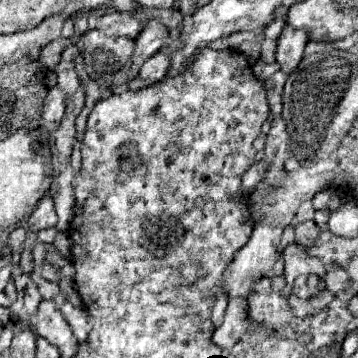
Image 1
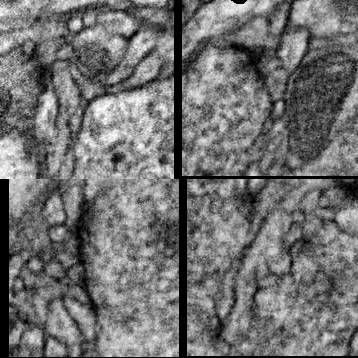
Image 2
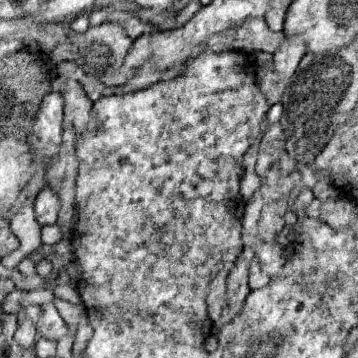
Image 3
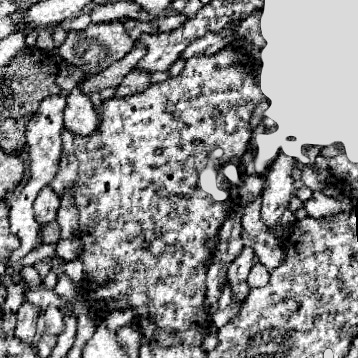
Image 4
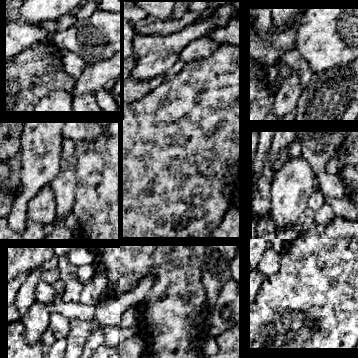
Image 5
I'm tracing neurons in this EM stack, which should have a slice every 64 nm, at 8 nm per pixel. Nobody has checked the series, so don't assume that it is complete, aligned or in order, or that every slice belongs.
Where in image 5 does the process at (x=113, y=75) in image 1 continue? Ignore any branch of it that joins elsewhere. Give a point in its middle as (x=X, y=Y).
(x=100, y=39)

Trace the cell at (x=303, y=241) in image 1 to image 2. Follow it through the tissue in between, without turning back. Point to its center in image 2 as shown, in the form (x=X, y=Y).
(x=304, y=232)

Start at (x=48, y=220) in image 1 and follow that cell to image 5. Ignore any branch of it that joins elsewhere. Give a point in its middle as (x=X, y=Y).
(x=42, y=209)

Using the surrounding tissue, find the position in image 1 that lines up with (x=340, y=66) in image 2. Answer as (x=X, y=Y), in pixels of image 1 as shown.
(x=337, y=69)

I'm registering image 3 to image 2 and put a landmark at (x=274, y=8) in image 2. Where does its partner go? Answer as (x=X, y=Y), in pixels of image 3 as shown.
(x=271, y=11)

